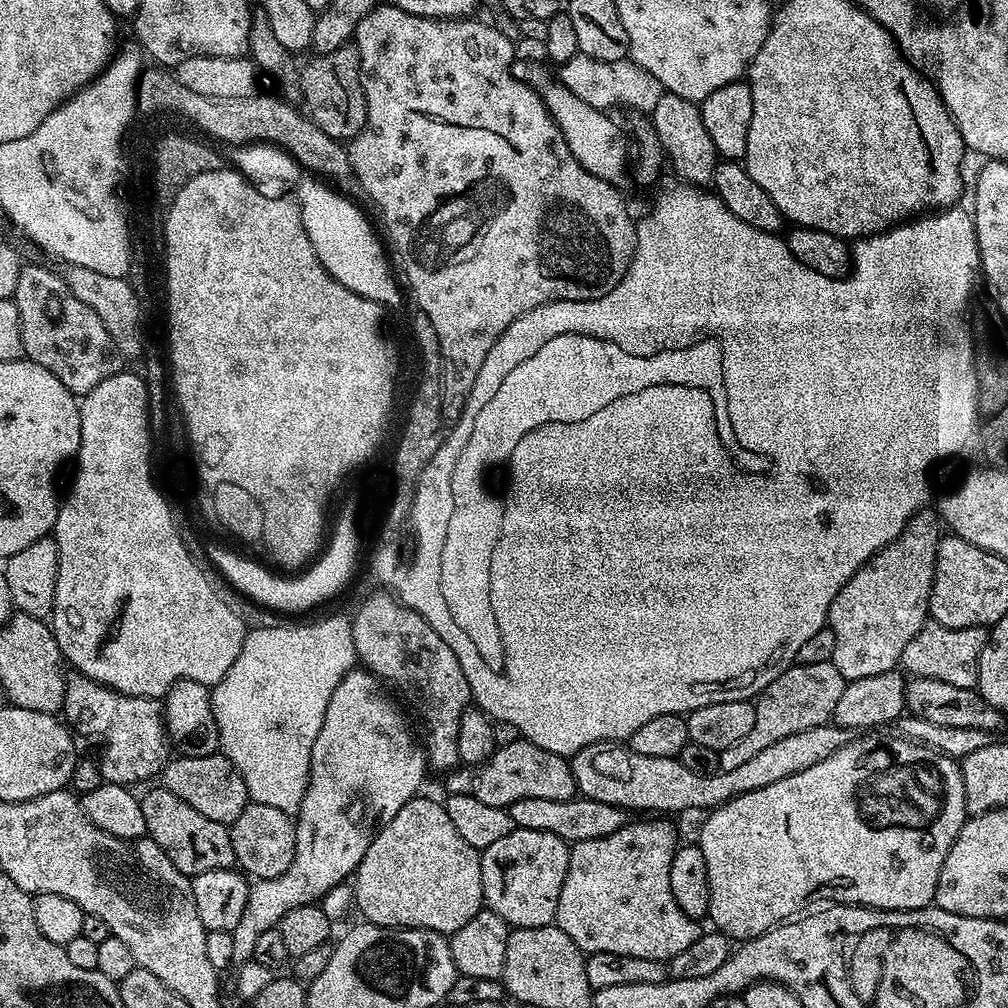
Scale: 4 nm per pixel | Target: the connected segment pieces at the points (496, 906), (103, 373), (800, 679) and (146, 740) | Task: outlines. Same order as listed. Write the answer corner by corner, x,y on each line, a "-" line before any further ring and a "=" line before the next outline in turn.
513,827
506,838
480,852
484,903
512,928
533,928
553,923
558,910
558,894
566,882
569,841
546,830
=
25,263
18,274
14,299
20,315
24,356
38,366
46,366
73,396
84,397
98,382
106,382
106,378
121,371
122,357
106,326
90,306
68,289
63,275
55,276
48,268
=
831,660
813,664
795,663
782,674
778,674
778,678
774,678
774,682
770,682
770,686
766,686
759,696
755,697
754,730
750,730
746,738
726,746
726,750
718,754
719,771
735,770
736,767
743,766
750,758
754,758
754,754
761,753
766,750
766,746
779,742
790,734
810,730
810,726
829,723
834,714
834,706
838,706
838,698
842,698
845,683
844,676
838,674
=
73,671
64,682
62,716
77,733
97,736
104,743
98,755
101,781
136,786
139,780
163,773
170,741
164,726
164,705
151,696
123,696
97,680

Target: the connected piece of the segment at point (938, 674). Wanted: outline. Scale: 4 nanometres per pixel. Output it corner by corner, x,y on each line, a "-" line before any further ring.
929,622
910,638
906,650
902,650
899,667
912,678
938,678
938,682
950,682
950,686
975,688
980,651
986,646
988,634
988,628
947,628

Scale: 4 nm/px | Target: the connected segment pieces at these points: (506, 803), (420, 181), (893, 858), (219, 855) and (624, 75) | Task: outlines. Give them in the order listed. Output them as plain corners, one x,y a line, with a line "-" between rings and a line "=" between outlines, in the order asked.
523,738
497,747
486,763
453,770
443,780
445,793
454,796
466,794
478,798
478,802
499,808
510,807
518,802
518,798
550,798
562,802
577,795
571,763
565,757
550,754
550,750
542,750
542,746
534,746
=
384,2
384,4
380,4
380,3
377,3
377,4
376,4
376,5
375,5
375,6
374,6
374,7
372,7
372,9
371,9
371,10
370,10
370,14
366,14
366,18
362,18
362,22
358,22
358,26
357,26
357,27
356,27
356,35
355,35
355,37
354,37
354,43
355,43
355,46
356,46
356,49
357,49
357,50
358,50
358,54
359,54
359,55
360,55
360,81
361,81
361,82
362,82
362,90
363,90
363,91
364,91
364,97
365,97
365,98
366,98
366,118
367,118
367,119
368,119
368,123
367,123
367,124
365,124
365,125
364,125
364,128
363,128
363,130
362,130
362,131
361,131
361,132
359,132
359,133
358,133
358,134
357,134
357,135
356,135
356,136
353,136
353,137
352,137
352,139
351,139
351,141
350,141
350,143
349,143
349,144
348,144
348,145
347,145
347,149
348,149
348,157
349,157
349,158
350,158
350,166
354,166
354,174
355,174
355,175
356,175
356,177
357,177
357,178
358,178
358,182
359,182
359,183
360,183
360,186
361,186
361,189
362,189
362,192
363,192
363,195
364,195
364,196
365,196
365,197
366,197
366,196
367,196
367,195
368,195
368,196
369,196
369,198
370,198
370,199
372,199
372,200
373,200
373,202
374,202
374,203
376,203
376,208
377,208
377,210
378,210
378,211
380,211
380,216
381,216
381,218
382,218
382,219
384,219
384,228
385,228
385,230
386,230
386,231
388,231
388,240
389,240
389,241
388,241
388,240
387,240
387,243
388,243
388,244
389,244
389,245
390,245
390,248
391,248
391,244
390,244
390,243
392,243
392,248
393,248
393,250
394,250
394,251
396,251
396,256
397,256
397,258
398,258
398,259
400,259
400,268
401,268
401,270
402,270
402,271
404,271
404,276
405,276
405,278
406,278
406,279
408,279
408,288
409,288
409,290
410,290
410,291
412,291
412,296
413,296
413,298
414,298
414,299
416,299
416,304
417,304
417,306
418,306
418,307
420,307
420,308
417,308
417,309
419,309
419,311
420,311
420,312
421,312
421,313
422,313
422,314
423,314
423,316
425,316
425,318
427,318
427,320
428,320
428,321
429,321
429,322
430,322
430,323
432,323
432,325
433,325
433,326
434,326
434,330
435,330
435,331
436,331
436,333
437,333
437,334
438,334
438,342
439,342
439,343
440,343
440,351
439,351
439,353
438,353
438,360
439,360
439,363
441,363
441,362
442,362
442,363
444,363
444,380
443,380
443,379
441,379
441,380
440,380
440,381
439,381
439,385
440,385
440,409
441,409
441,410
442,410
442,414
443,414
443,415
444,415
444,419
445,419
445,421
448,421
448,422
455,422
455,421
457,421
457,420
460,420
460,419
461,419
461,418
462,418
462,414
463,414
463,413
464,413
464,407
465,407
465,406
466,406
466,402
467,402
467,401
468,401
468,399
469,399
469,398
470,398
470,390
474,390
474,382
475,382
475,381
476,381
476,379
477,379
477,378
478,378
478,370
482,370
482,362
486,362
486,354
490,354
490,350
491,350
491,349
492,349
492,347
493,347
493,346
494,346
494,342
498,342
498,338
499,338
499,337
500,337
500,336
501,336
501,334
503,334
503,332
504,332
504,331
505,331
505,330
506,330
506,329
507,329
507,328
509,328
509,326
511,326
511,324
512,324
512,323
514,323
514,321
515,321
515,320
517,320
517,319
518,319
518,318
522,318
522,314
526,314
526,313
527,313
527,312
529,312
529,311
530,311
530,310
534,310
534,309
535,309
535,308
537,308
537,307
538,307
538,306
542,306
542,305
543,305
543,304
549,304
549,303
550,303
550,302
554,302
554,301
555,301
555,300
597,300
597,299
598,299
598,298
602,298
602,297
603,297
603,296
605,296
605,295
606,295
606,294
610,294
610,293
611,293
611,292
612,292
612,291
613,291
613,290
614,290
614,286
618,286
618,285
619,285
619,284
620,284
620,283
621,283
621,282
622,282
622,278
623,278
623,277
624,277
624,275
625,275
625,274
626,274
626,270
627,270
627,269
628,269
628,267
629,267
629,266
630,266
630,262
631,262
631,261
632,261
632,259
633,259
633,258
634,258
634,250
635,250
635,249
636,249
636,226
637,226
637,221
636,221
636,220
635,220
635,219
634,219
634,216
633,216
633,220
632,220
632,216
631,216
631,214
630,214
630,213
628,213
628,208
627,208
627,206
626,206
626,205
624,205
624,200
623,200
623,198
622,198
622,197
620,197
620,192
619,192
619,190
618,190
618,189
616,189
616,188
619,188
619,187
617,187
617,185
616,185
616,184
615,184
615,183
613,183
613,181
611,181
611,180
603,180
603,179
602,179
602,178
598,178
598,177
597,177
597,176
595,176
595,175
594,175
594,174
590,174
590,170
586,170
586,169
585,169
585,168
584,168
584,167
582,167
582,166
581,166
581,165
580,165
580,163
578,163
578,161
577,161
577,160
575,160
575,158
573,158
573,157
572,157
572,151
571,151
571,150
570,150
570,146
569,146
569,145
568,145
568,143
567,143
567,142
566,142
566,138
565,138
565,137
564,137
564,135
563,135
563,134
562,134
562,130
561,130
561,129
560,129
560,128
559,128
559,127
558,127
558,126
557,126
557,125
556,125
556,120
555,120
555,118
553,118
553,116
552,116
552,115
551,115
551,114
550,114
550,113
549,113
549,112
548,112
548,108
547,108
547,107
546,107
546,106
545,106
545,105
544,105
544,100
543,100
543,98
541,98
541,96
540,96
540,93
539,93
539,92
537,92
537,91
536,91
536,89
535,89
535,88
532,88
532,87
530,87
530,85
528,85
528,84
523,84
523,83
522,83
522,82
521,82
521,81
520,81
520,79
519,79
519,77
517,77
517,76
516,76
516,73
515,73
515,71
514,71
514,61
513,61
513,62
512,62
512,59
514,59
514,58
515,58
515,56
516,56
516,47
517,47
517,45
516,45
516,44
515,44
515,43
514,43
514,42
513,42
513,41
512,41
512,40
511,40
511,38
509,38
509,37
508,37
508,35
506,35
506,34
505,34
505,33
504,33
504,32
502,32
502,31
500,31
500,29
499,29
499,27
497,27
497,25
496,25
496,24
495,24
495,23
492,23
492,22
489,22
489,24
483,24
483,22
482,22
482,21
480,21
480,20
476,20
476,19
477,19
477,18
461,18
461,19
459,19
459,20
439,20
439,19
438,19
438,18
430,18
430,17
429,17
429,16
419,16
419,15
418,15
418,14
410,14
410,13
409,13
409,12
407,12
407,11
406,11
406,10
398,10
398,9
397,9
397,8
395,8
395,7
394,7
394,5
392,5
392,3
390,3
390,2
=
884,734
857,735
849,744
842,746
842,750
834,750
830,758
822,758
822,762
817,762
815,766
809,766
798,774
790,774
782,778
782,782
773,782
770,786
762,786
758,790
735,796
705,815
708,817
700,828
698,843
702,850
702,858
706,858
706,874
710,878
710,906
707,919
713,920
716,923
713,925
725,936
736,942
753,940
758,934
786,920
799,917
807,909
804,907
807,906
808,900
812,899
832,904
858,904
861,908
881,908
884,912
918,910
929,907
935,901
938,874
942,874
946,854
950,846
954,846
954,838
958,838
958,830
962,830
966,819
960,766
952,757
943,756
940,752
927,748
925,744
916,744
899,734
880,735
=
162,786
152,788
148,793
140,796
142,814
146,817
148,836
186,874
189,878
202,874
206,870
218,870
219,868
231,868
236,864
236,855
232,845
232,833
229,825
210,822
206,814
198,814
194,806
189,806
178,798
178,794
170,794
=
579,52
574,58
568,59
557,67
556,78
576,98
601,110
608,110
611,109
610,106
622,104
634,108
633,111
648,114
655,106
658,106
659,99
666,94
658,78
650,74
648,70
643,70
630,58
606,62

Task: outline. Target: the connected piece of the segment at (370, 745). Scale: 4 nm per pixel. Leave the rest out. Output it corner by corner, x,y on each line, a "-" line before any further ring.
353,668
343,676
342,682
334,690
326,706
322,727
314,740
306,794
294,820
294,862
290,862
290,866
278,878
258,880
249,887
242,922
238,922
238,926
234,926
231,931
234,938
234,961
252,959
258,934
277,927
292,908
319,901
324,893
347,881
355,873
380,828
419,793
418,788
424,774
428,772
427,753
419,739
414,738
403,714
381,689
381,681
368,669

